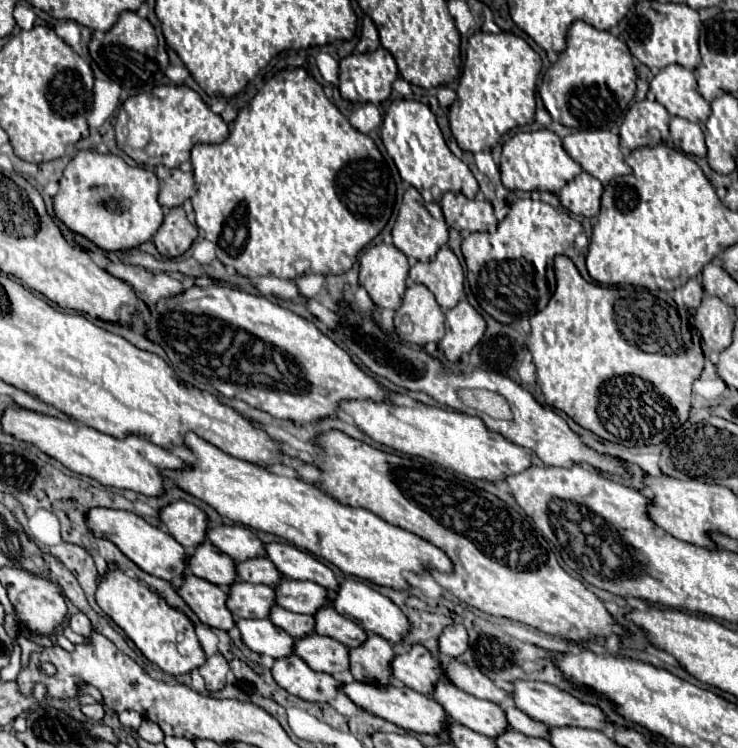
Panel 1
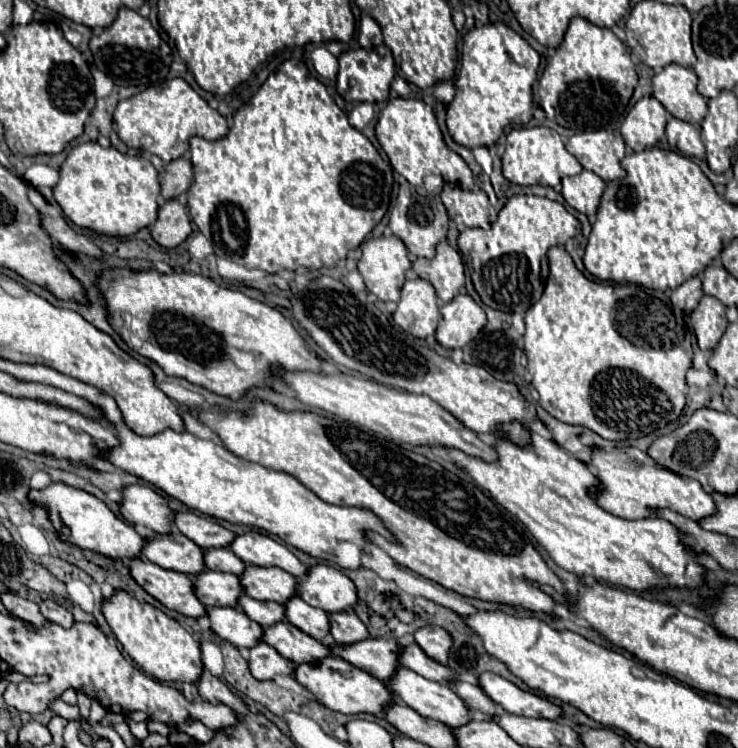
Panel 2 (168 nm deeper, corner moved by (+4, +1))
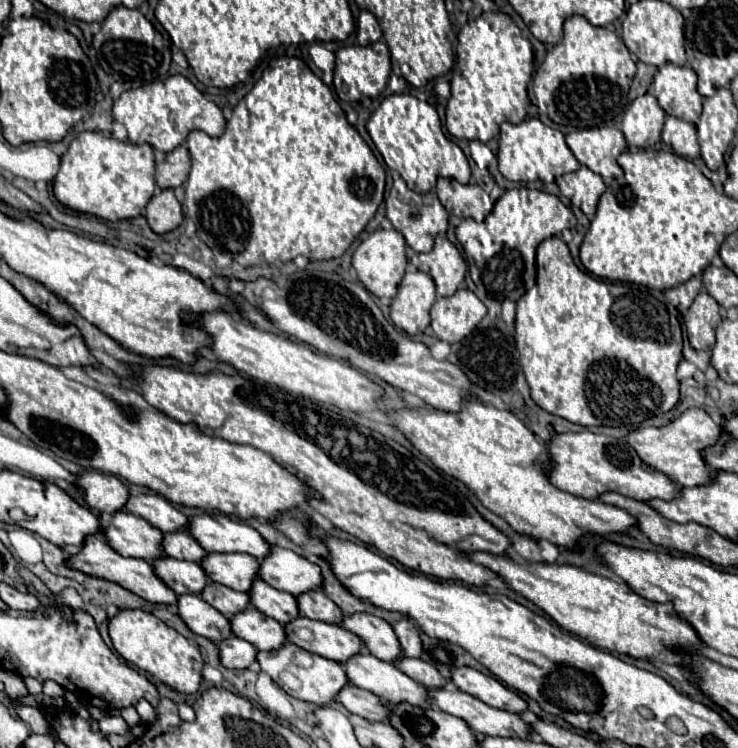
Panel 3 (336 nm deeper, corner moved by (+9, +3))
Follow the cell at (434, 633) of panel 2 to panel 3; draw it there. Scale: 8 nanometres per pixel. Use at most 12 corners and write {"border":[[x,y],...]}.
{"border":[[413,620],[393,624],[403,656],[421,656],[419,628]]}

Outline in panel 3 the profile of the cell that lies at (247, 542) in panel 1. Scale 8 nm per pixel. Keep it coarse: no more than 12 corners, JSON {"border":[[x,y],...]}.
{"border":[[129,494],[123,510],[161,532],[185,530],[187,516],[159,494]]}

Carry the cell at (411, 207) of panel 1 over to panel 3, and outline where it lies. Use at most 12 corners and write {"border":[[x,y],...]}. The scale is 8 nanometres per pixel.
{"border":[[395,176],[387,218],[415,252],[431,252],[447,230],[433,192]]}

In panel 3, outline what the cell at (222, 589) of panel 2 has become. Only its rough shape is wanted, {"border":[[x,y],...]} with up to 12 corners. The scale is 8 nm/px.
{"border":[[161,556],[153,572],[175,594],[201,594],[207,574],[197,562]]}

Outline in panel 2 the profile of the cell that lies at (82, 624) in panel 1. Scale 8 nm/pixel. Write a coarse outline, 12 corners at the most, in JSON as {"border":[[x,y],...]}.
{"border":[[42,602],[40,610],[50,622],[62,628],[74,626],[72,612],[54,604]]}

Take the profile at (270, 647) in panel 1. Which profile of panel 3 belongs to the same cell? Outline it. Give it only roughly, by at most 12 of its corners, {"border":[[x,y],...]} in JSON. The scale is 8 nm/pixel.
{"border":[[197,594],[177,596],[191,632],[213,642],[233,636],[227,616]]}

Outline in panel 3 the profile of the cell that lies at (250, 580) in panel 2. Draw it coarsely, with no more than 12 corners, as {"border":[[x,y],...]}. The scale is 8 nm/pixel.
{"border":[[209,552],[209,580],[249,592],[259,572],[249,554]]}

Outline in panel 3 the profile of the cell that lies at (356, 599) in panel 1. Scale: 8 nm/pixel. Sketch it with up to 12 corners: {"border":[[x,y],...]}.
{"border":[[271,546],[257,576],[293,596],[319,588],[319,566]]}

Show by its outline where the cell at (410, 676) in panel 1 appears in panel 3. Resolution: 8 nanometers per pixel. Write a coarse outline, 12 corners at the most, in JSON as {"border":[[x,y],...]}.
{"border":[[305,616],[287,622],[299,648],[341,664],[361,640],[337,624]]}

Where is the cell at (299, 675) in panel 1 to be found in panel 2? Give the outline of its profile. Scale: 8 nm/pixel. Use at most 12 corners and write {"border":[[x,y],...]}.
{"border":[[270,644],[250,648],[248,662],[254,678],[290,676],[290,660]]}

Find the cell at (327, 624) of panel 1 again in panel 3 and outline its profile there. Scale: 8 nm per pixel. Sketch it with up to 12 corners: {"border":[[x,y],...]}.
{"border":[[259,578],[249,604],[281,624],[299,616],[293,594]]}

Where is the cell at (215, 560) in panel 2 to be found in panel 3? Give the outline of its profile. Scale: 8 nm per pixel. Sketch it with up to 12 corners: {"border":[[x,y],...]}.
{"border":[[187,532],[163,534],[161,548],[177,560],[207,554]]}

